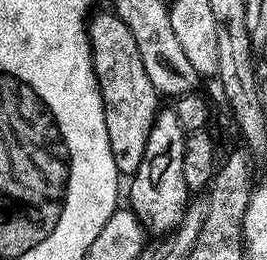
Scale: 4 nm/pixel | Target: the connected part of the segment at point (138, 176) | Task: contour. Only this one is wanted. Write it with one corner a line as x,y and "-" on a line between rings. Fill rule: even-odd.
164,107
155,116
149,130
149,142
145,142
145,158
130,177
131,201
129,207
148,233
171,234
183,221
187,210
189,193
185,186
185,142
187,135
181,122
177,122
174,107

